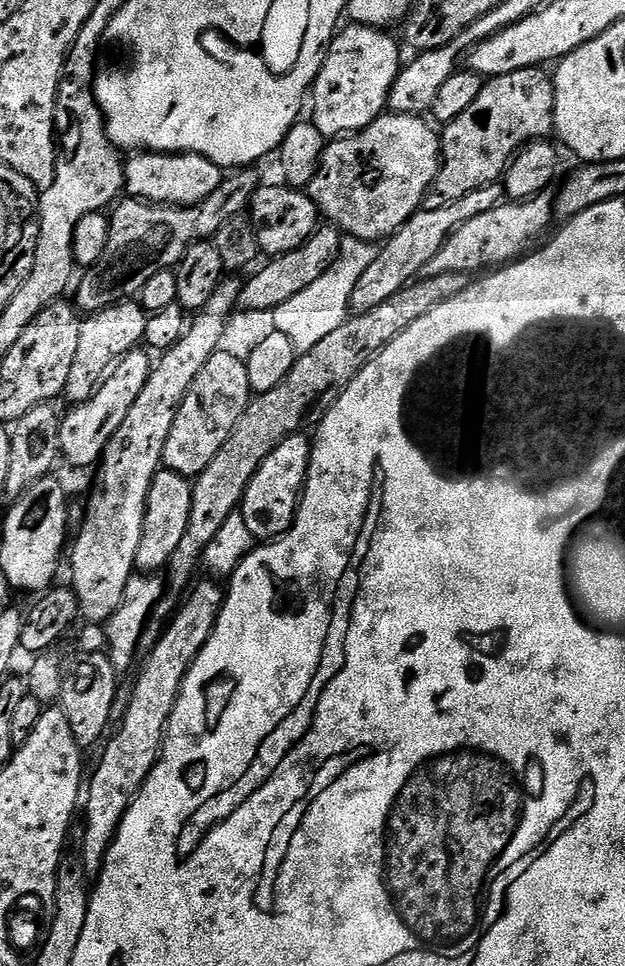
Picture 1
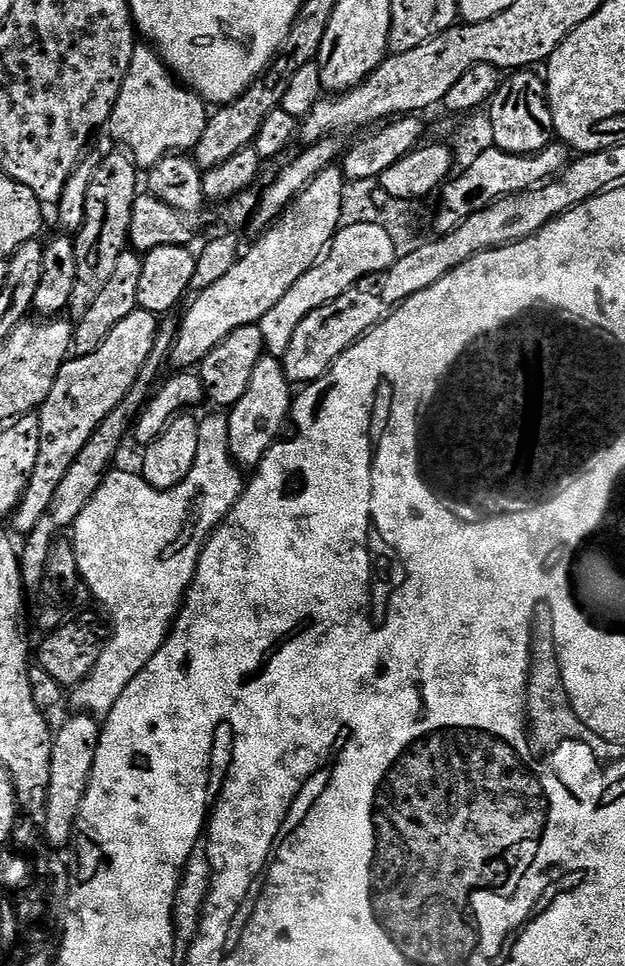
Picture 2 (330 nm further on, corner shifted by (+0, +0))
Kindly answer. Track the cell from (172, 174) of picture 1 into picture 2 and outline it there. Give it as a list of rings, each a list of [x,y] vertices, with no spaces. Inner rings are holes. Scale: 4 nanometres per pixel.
[[[137,43],[136,49],[134,50],[134,58],[130,58],[130,70],[126,70],[126,78],[122,82],[122,90],[118,94],[118,102],[114,106],[114,110],[110,114],[108,123],[106,125],[107,131],[112,131],[112,136],[117,140],[117,145],[123,146],[129,154],[132,156],[132,160],[136,163],[137,169],[147,170],[152,168],[162,158],[173,154],[184,154],[189,150],[195,149],[198,138],[202,138],[202,130],[206,130],[206,122],[208,121],[210,112],[206,107],[205,101],[201,100],[191,88],[180,83],[177,77],[173,76],[172,71],[164,65],[164,60],[160,57],[159,52],[155,48],[149,46],[147,43]]]

